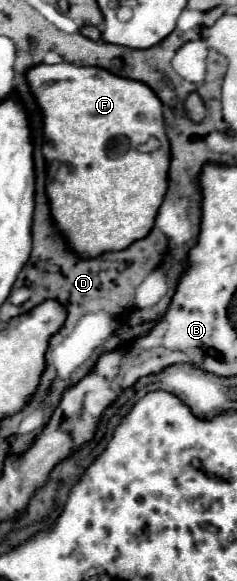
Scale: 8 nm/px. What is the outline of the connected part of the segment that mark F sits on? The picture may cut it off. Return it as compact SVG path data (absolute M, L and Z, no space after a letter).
M69 62L51 66L37 64L27 70L25 78L43 114L47 143L43 150L47 162L45 192L53 222L67 246L81 258L95 258L105 252L123 250L135 240L145 238L153 228L157 210L167 192L169 140L161 122L161 100L143 82L121 78L101 68L75 66Z

